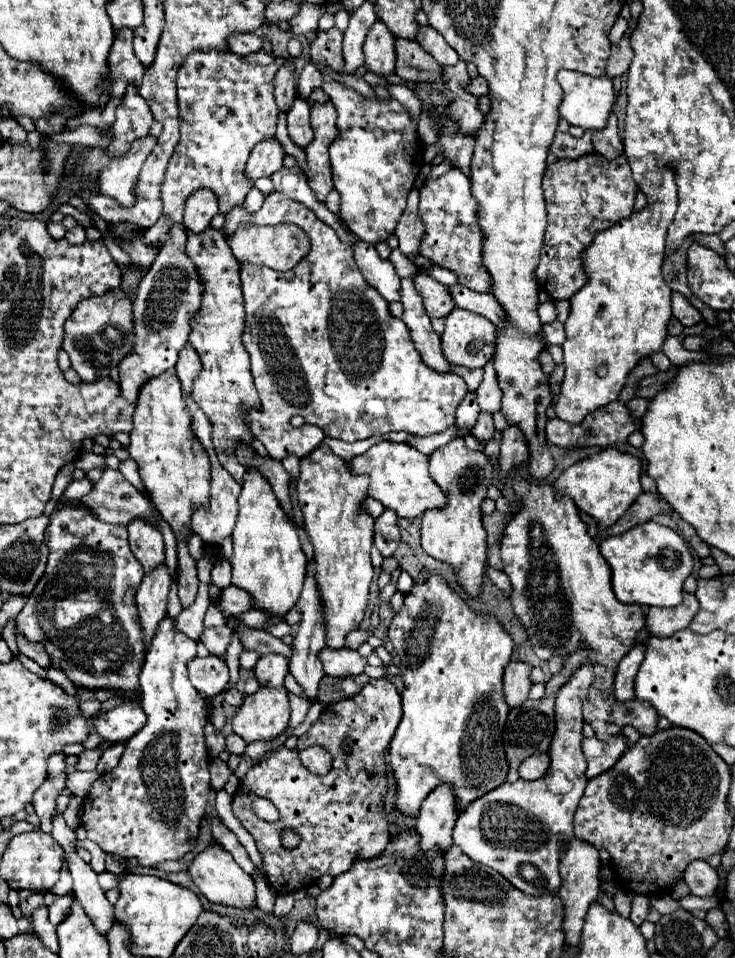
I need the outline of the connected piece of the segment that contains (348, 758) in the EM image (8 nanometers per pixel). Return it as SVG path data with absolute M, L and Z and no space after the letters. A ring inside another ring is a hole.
M385 678L369 680L369 684L365 684L359 694L345 698L337 704L325 706L321 718L299 738L295 750L287 750L285 746L281 746L275 752L271 752L265 760L257 762L245 774L243 784L251 790L251 794L265 796L279 808L279 820L265 822L255 814L251 814L251 800L243 800L243 794L233 796L233 812L247 828L247 832L255 838L263 858L263 870L267 882L277 894L295 892L305 886L311 886L313 880L317 880L323 874L339 876L345 870L349 870L355 858L379 856L385 850L389 842L387 816L385 816L385 794L387 794L385 750L391 742L391 736L395 736L395 728L399 726L399 720L401 720L401 696L397 688ZM315 744L323 746L333 756L333 766L325 776L311 774L299 760L299 752ZM287 828L295 830L301 838L299 846L293 850L287 850L283 846L283 830Z

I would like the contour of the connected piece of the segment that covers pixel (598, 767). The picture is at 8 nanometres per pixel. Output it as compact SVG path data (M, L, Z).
M623 734L611 736L603 746L597 736L583 738L583 754L587 760L587 778L599 776L619 760L619 756L627 750L627 738Z

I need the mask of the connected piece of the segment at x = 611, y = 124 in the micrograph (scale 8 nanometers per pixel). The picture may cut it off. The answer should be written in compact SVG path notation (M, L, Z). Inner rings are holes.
M615 114L609 116L607 126L603 128L603 132L595 132L593 134L593 146L607 160L619 158L623 154L623 142L621 142L619 132L617 132L617 116Z

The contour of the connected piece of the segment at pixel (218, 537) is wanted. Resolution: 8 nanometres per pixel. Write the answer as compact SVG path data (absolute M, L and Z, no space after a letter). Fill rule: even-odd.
M207 450L211 458L211 494L209 508L199 508L191 516L191 528L209 546L221 546L225 538L231 538L237 520L237 496L241 486L219 464L215 450Z

